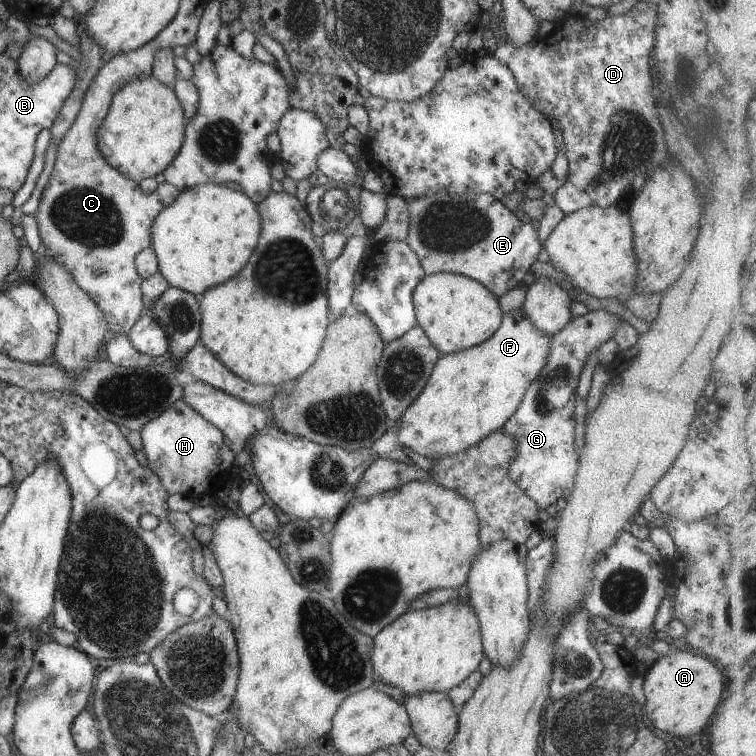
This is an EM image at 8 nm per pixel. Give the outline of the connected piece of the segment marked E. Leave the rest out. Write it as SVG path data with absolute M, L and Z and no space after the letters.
M436 191L416 199L407 199L409 230L405 244L416 254L426 275L433 273L453 273L463 275L482 284L491 294L499 297L517 286L521 279L529 279L529 266L533 264L542 244L537 241L536 231L528 219L507 209L489 193L447 193Z

